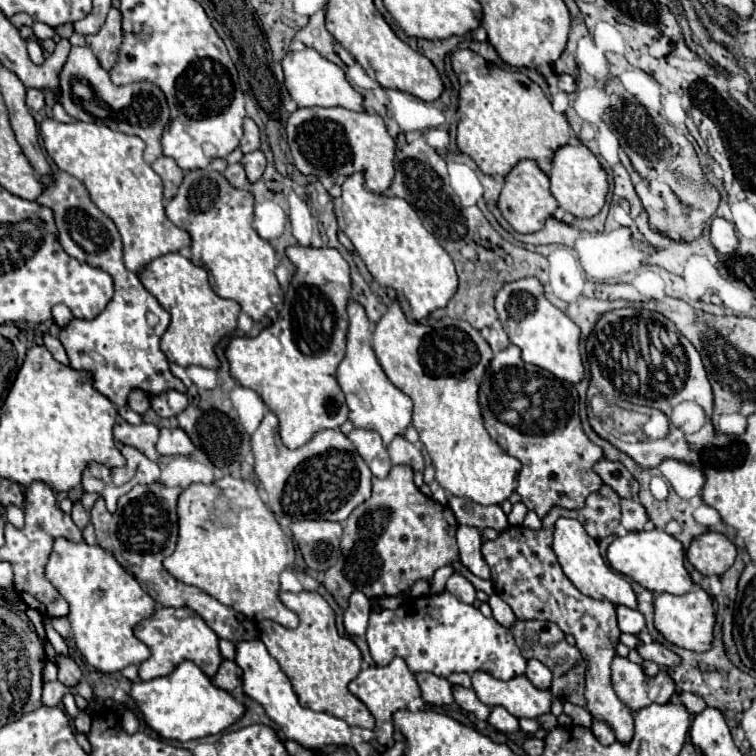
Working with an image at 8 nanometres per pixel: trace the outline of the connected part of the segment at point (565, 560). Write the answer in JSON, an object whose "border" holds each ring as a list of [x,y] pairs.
{"border":[[[559,518],[555,522],[555,534],[553,534],[553,544],[551,544],[559,566],[563,568],[565,576],[589,598],[595,600],[611,600],[615,604],[623,604],[629,608],[637,608],[637,596],[631,588],[631,584],[625,580],[625,576],[617,574],[613,568],[609,568],[609,564],[603,560],[597,540],[593,540],[583,524],[579,520],[573,518]]]}

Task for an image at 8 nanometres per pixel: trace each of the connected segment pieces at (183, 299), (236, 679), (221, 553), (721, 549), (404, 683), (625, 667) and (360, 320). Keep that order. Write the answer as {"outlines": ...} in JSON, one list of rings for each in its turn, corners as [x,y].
{"outlines":[[[[179,252],[165,254],[149,262],[139,274],[143,286],[159,300],[159,304],[171,314],[171,324],[161,338],[161,350],[169,362],[175,362],[183,368],[203,366],[219,368],[219,360],[213,352],[213,346],[221,336],[227,336],[237,326],[237,316],[241,312],[239,304],[233,300],[219,298],[207,280],[207,272],[195,266],[189,258]]],[[[223,660],[219,666],[219,672],[211,678],[211,682],[221,690],[231,692],[241,684],[241,668],[231,660]]],[[[225,476],[211,484],[191,484],[179,494],[177,518],[179,518],[177,548],[171,556],[163,560],[165,570],[175,580],[201,588],[203,592],[211,594],[225,606],[231,606],[243,616],[255,618],[257,622],[273,620],[285,628],[295,628],[299,624],[297,614],[287,610],[279,600],[279,574],[287,568],[287,564],[293,564],[295,560],[293,542],[275,522],[271,510],[259,498],[253,482]]],[[[705,532],[697,536],[687,550],[687,560],[703,576],[721,576],[733,566],[735,556],[735,546],[729,542],[727,536],[717,532]]],[[[395,658],[389,666],[371,666],[367,670],[361,670],[359,676],[349,684],[349,692],[357,696],[367,706],[367,710],[373,714],[375,718],[373,732],[377,736],[377,742],[385,748],[393,746],[393,718],[391,716],[397,710],[403,710],[413,698],[421,696],[415,674],[409,672],[403,658]]],[[[615,656],[611,662],[611,682],[613,682],[613,690],[617,692],[619,700],[625,706],[629,706],[633,712],[637,712],[643,706],[649,706],[653,702],[667,704],[671,700],[671,696],[677,692],[673,678],[667,676],[667,698],[649,698],[653,680],[643,672],[643,668],[639,664],[633,664],[621,656]]],[[[349,300],[347,304],[347,314],[349,314],[349,330],[347,330],[347,352],[345,352],[345,358],[341,360],[339,368],[337,368],[337,382],[339,386],[343,388],[345,392],[345,398],[347,398],[347,406],[349,406],[349,420],[353,422],[355,428],[363,428],[363,430],[375,430],[381,438],[383,438],[383,444],[389,446],[391,440],[399,434],[405,432],[405,428],[411,424],[411,414],[413,414],[413,402],[409,396],[405,396],[399,388],[395,388],[387,374],[383,372],[383,368],[379,366],[377,358],[375,358],[375,352],[371,348],[371,330],[369,330],[369,318],[363,310],[363,306],[355,300]]]]}

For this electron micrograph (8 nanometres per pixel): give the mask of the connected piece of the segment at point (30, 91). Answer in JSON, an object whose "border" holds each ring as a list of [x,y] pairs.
{"border":[[[27,88],[27,100],[25,100],[27,108],[29,110],[41,110],[43,104],[45,104],[45,96],[41,90],[35,90],[35,88]]]}

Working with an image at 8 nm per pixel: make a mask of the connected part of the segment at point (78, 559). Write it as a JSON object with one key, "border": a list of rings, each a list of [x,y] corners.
{"border":[[[57,538],[53,542],[53,550],[49,554],[47,566],[45,566],[45,578],[59,590],[59,594],[67,600],[71,614],[69,614],[69,622],[71,622],[71,630],[75,636],[75,644],[79,648],[79,652],[83,654],[83,658],[97,670],[101,672],[119,672],[129,664],[141,664],[143,660],[149,658],[149,648],[137,640],[133,636],[133,626],[145,618],[149,618],[155,610],[155,602],[153,598],[139,586],[139,582],[127,574],[119,562],[115,562],[115,558],[105,552],[99,546],[89,546],[85,542],[69,542],[65,538]]]}

